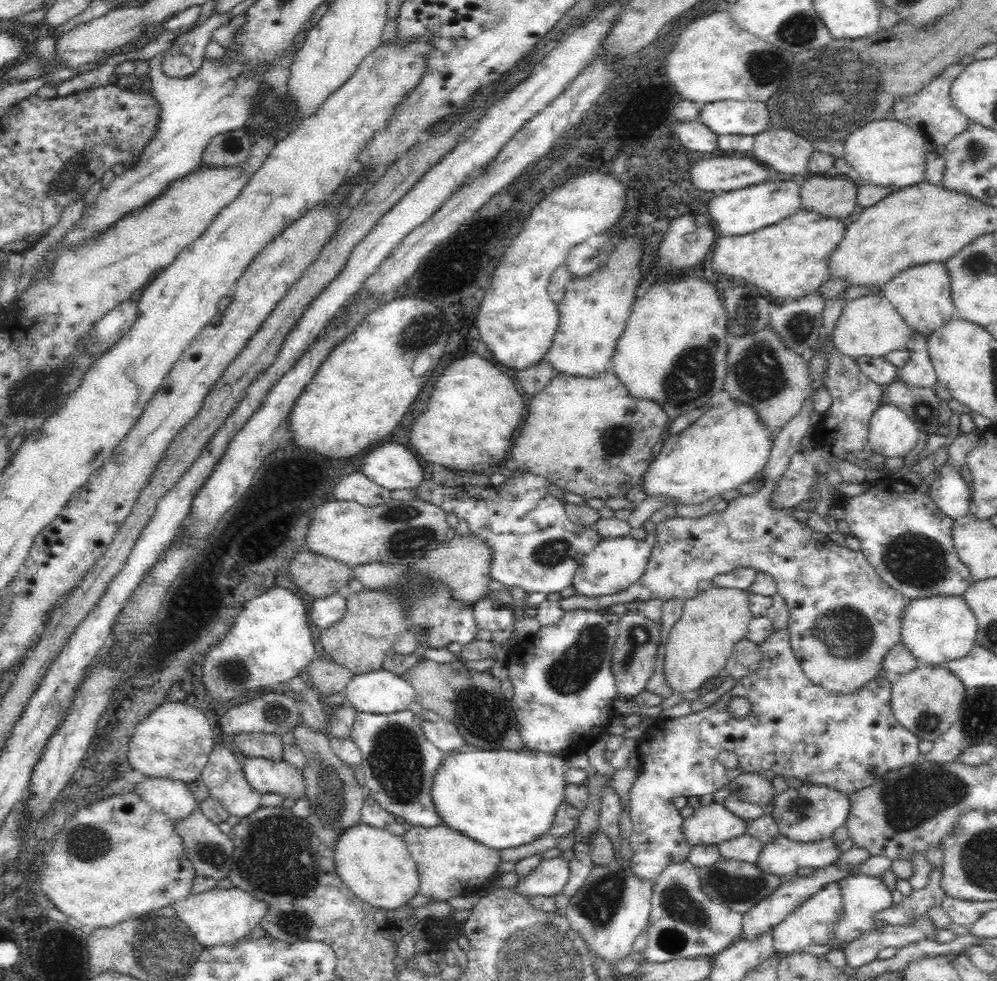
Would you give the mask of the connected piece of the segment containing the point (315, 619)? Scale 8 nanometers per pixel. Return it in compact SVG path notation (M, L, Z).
M344 591L315 599L312 602L309 620L318 630L330 628L334 622L338 622L346 614L346 599Z

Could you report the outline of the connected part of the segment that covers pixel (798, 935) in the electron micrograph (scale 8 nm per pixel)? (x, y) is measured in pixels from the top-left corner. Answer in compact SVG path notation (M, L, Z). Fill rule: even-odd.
M829 882L801 906L790 912L773 928L773 947L776 953L792 954L812 944L826 944L832 938L832 928L842 912L843 897L838 882Z

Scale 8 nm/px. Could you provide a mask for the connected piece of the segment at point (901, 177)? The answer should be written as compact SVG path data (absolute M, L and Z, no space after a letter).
M888 118L868 122L844 140L843 160L869 185L902 189L925 181L926 149L924 138L903 122Z

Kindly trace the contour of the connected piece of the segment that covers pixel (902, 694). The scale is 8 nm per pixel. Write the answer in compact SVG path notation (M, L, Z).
M920 665L896 676L892 683L890 707L895 720L919 739L936 740L950 727L957 725L959 710L966 698L966 687L945 666Z

